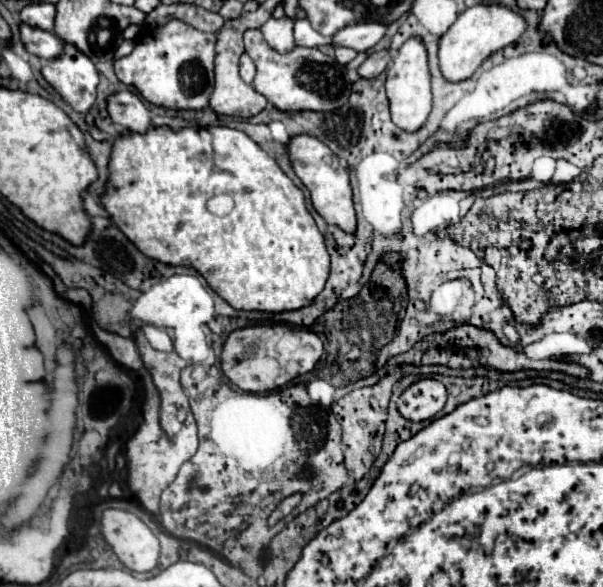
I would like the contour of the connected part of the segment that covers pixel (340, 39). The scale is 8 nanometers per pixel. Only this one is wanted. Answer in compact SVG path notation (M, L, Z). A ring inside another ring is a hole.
M362 23L360 27L350 25L350 27L334 33L332 45L334 47L346 45L356 51L368 51L384 37L384 33L386 33L386 25L382 25L382 23Z

